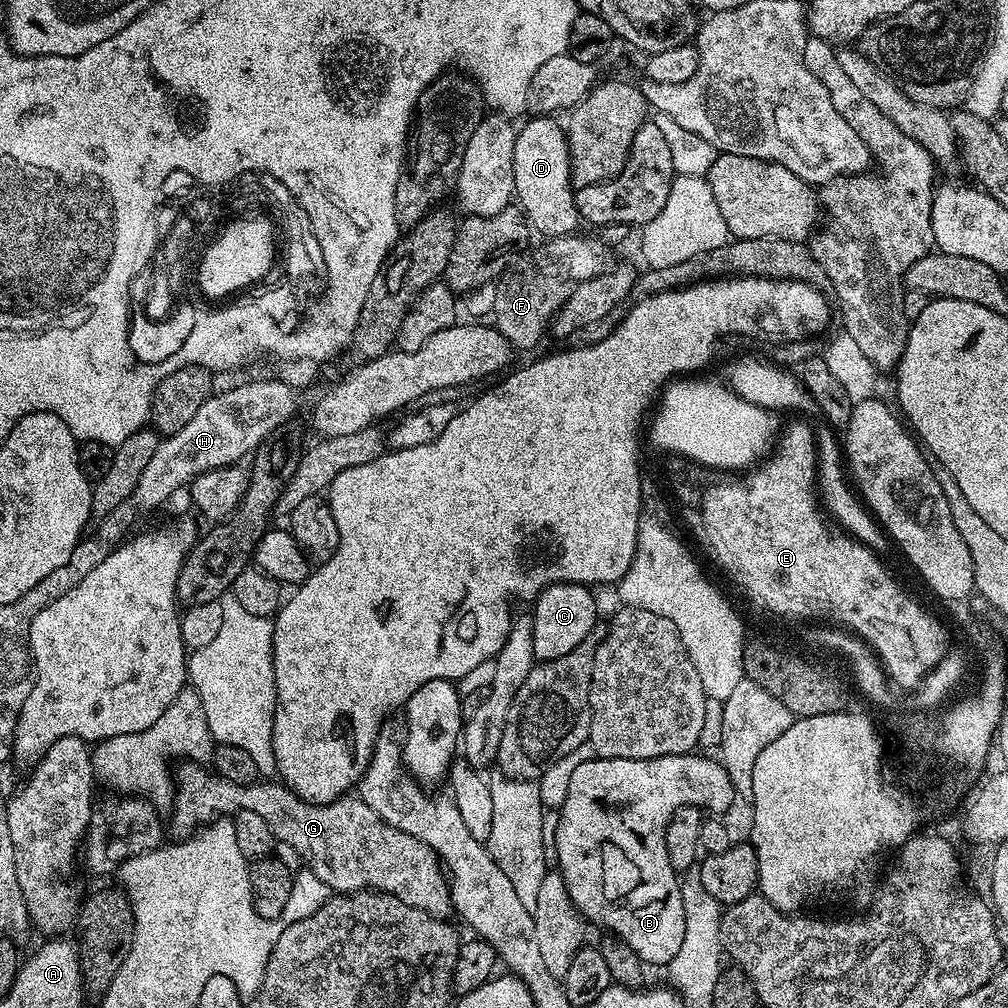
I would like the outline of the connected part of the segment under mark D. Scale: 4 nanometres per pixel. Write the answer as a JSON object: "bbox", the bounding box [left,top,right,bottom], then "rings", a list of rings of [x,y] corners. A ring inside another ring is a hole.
{"bbox":[514,114,580,237],"rings":[[[540,114],[531,117],[524,126],[519,127],[514,144],[514,184],[515,199],[529,221],[529,225],[542,233],[543,237],[573,235],[580,226],[575,204],[575,191],[571,186],[571,168],[569,166],[569,146],[565,127],[555,121],[555,117]]]}

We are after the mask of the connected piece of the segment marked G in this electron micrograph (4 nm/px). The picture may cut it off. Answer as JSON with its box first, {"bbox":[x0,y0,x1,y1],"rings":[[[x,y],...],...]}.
{"bbox":[170,762,453,918],"rings":[[[184,762],[181,765],[181,768],[177,767],[174,772],[174,803],[170,808],[172,828],[177,832],[177,837],[187,837],[217,818],[228,818],[242,810],[254,810],[254,814],[266,818],[277,841],[283,847],[285,844],[286,847],[293,848],[308,863],[305,864],[307,871],[318,874],[325,889],[336,894],[365,890],[389,892],[391,896],[410,906],[418,906],[418,910],[426,910],[426,914],[431,916],[448,918],[453,915],[452,892],[448,889],[448,878],[440,859],[436,857],[436,851],[418,838],[390,826],[378,814],[374,814],[374,810],[370,810],[370,806],[366,806],[366,802],[362,802],[359,795],[345,794],[329,804],[312,804],[285,788],[280,782],[235,784],[203,763]]]}

